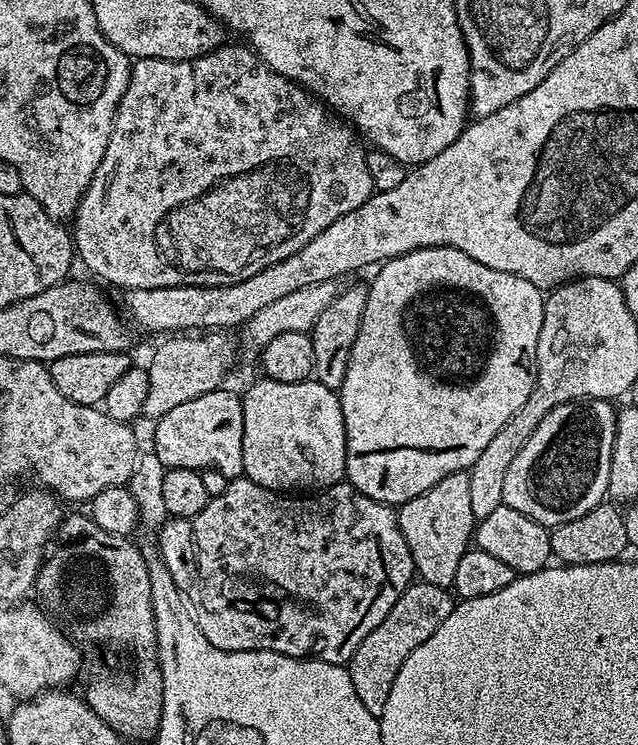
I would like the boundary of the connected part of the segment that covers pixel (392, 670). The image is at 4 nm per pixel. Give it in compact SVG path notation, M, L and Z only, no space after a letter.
M413 582L402 598L394 602L394 610L390 610L390 614L382 618L382 622L378 622L378 626L362 638L362 642L358 642L358 650L354 650L346 667L358 699L366 710L370 710L370 714L379 718L382 710L386 710L386 698L390 698L390 690L394 687L394 678L398 678L398 670L402 670L402 662L406 662L414 649L422 646L422 642L426 642L426 638L430 638L430 634L434 634L446 618L450 618L453 607L454 596L449 589Z

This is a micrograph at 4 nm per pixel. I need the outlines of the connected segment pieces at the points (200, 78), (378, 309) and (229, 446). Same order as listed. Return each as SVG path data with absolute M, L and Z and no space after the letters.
M225 42L213 52L193 60L142 58L132 64L126 92L116 107L106 154L102 162L98 162L94 178L90 178L90 186L76 207L74 223L70 228L79 263L81 260L97 276L97 281L105 280L100 282L113 284L119 290L162 286L226 286L242 282L242 278L250 278L258 274L258 270L266 270L266 266L274 266L274 262L290 258L290 254L302 250L310 238L318 238L318 234L330 226L330 222L338 222L342 214L358 210L358 206L372 197L374 189L370 170L366 166L368 152L361 137L339 115L329 111L323 100L317 100L307 88L266 66L251 48L240 44Z
M423 248L410 254L402 254L393 260L386 260L379 265L372 284L367 285L368 297L366 310L362 314L362 322L358 326L358 338L354 338L354 346L350 350L350 362L346 366L346 378L338 389L342 418L346 426L346 480L359 492L389 506L399 506L410 502L410 498L418 498L430 486L442 482L455 472L467 472L474 462L478 462L478 454L486 450L490 438L506 426L508 419L524 405L526 398L536 385L536 355L538 354L538 334L542 334L542 318L544 317L545 293L534 282L526 282L526 278L506 274L502 270L490 270L490 266L482 266L482 262L474 262L470 254L462 254L462 250L453 248Z
M221 386L210 390L210 394L202 394L202 398L190 398L190 402L182 402L170 414L159 417L155 421L156 433L152 436L151 447L156 456L163 462L165 469L169 468L213 468L221 472L224 478L240 478L244 476L242 466L242 426L244 425L244 401L239 395L228 389L228 386Z

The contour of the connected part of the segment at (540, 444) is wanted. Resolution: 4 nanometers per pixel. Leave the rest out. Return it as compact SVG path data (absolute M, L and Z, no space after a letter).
M571 400L562 406L554 406L554 410L550 410L542 422L538 422L538 430L528 436L526 446L522 446L518 458L510 462L510 470L506 470L506 482L502 486L504 504L551 530L562 522L582 518L586 510L594 510L594 506L605 503L615 429L616 408L609 401Z

